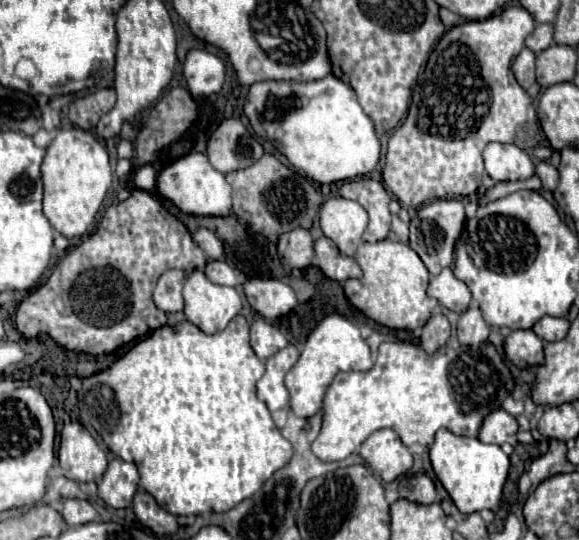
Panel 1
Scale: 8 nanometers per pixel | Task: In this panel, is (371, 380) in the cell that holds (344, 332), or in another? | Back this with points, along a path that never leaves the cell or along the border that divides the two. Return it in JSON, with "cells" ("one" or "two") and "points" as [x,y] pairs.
{"cells":"two","points":[[321,412],[326,391],[338,372],[371,370],[374,366],[379,346]]}

